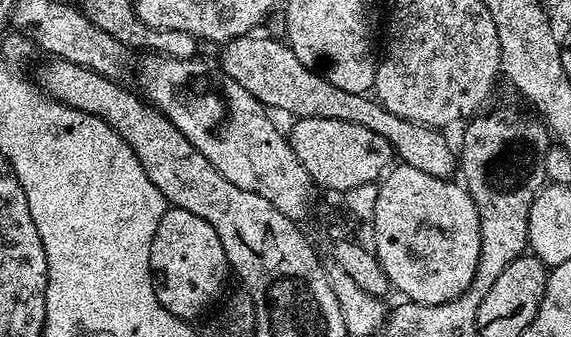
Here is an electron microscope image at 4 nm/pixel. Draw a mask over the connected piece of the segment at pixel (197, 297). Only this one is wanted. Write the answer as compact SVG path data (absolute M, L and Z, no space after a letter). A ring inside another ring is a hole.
M169 206L162 221L158 221L158 229L150 245L150 265L159 283L156 287L158 301L176 318L185 321L191 318L190 315L202 314L212 299L219 300L225 294L224 282L228 275L230 279L226 249L222 249L218 233L214 233L202 217L194 217L194 213L186 213L186 209L173 206Z

